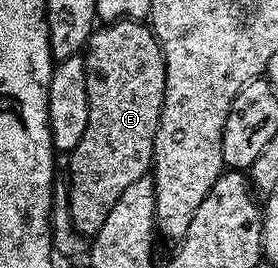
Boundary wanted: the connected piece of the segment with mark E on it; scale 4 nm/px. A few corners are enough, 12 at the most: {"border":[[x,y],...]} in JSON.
{"border":[[146,22],[96,26],[72,228],[94,237],[152,170],[165,61]]}

